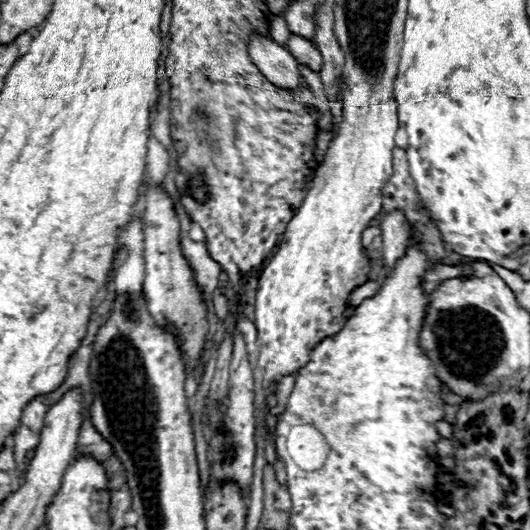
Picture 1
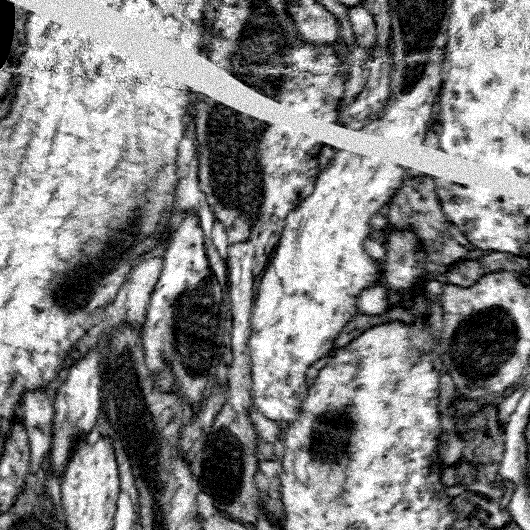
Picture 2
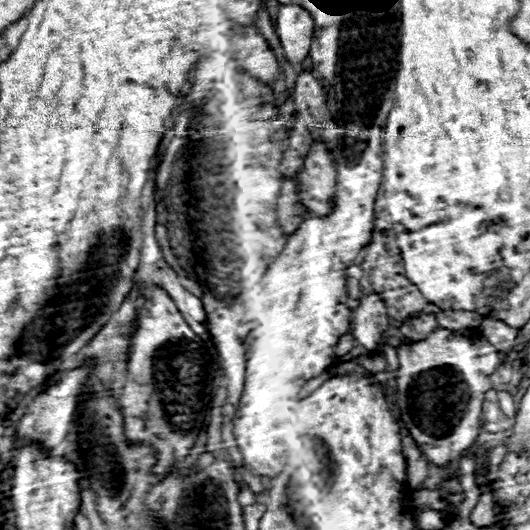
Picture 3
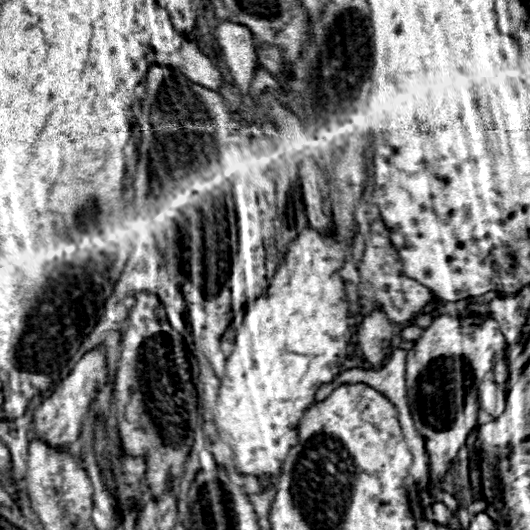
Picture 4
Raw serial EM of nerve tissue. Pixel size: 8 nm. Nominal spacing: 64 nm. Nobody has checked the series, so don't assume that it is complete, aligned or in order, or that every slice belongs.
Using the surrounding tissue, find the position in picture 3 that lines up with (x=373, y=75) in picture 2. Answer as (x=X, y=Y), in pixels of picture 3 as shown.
(x=314, y=140)

